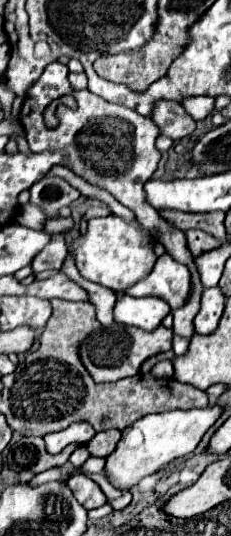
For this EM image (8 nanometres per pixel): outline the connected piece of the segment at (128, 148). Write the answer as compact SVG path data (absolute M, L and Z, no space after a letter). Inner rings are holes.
M55 61L45 67L43 75L27 91L25 103L19 113L19 121L25 129L27 143L33 151L65 151L65 155L69 155L69 169L75 175L83 177L87 183L91 183L95 187L109 191L119 203L129 207L137 215L137 221L141 225L145 225L147 231L153 231L153 235L165 247L165 251L175 261L181 261L191 269L193 283L195 283L193 295L181 309L177 309L173 313L173 317L175 317L173 331L179 331L181 337L191 339L193 337L193 319L199 313L199 297L201 297L203 287L201 287L199 275L195 271L193 257L187 249L185 233L181 229L177 229L175 225L171 225L167 219L163 219L157 209L147 205L145 193L143 193L143 185L151 179L153 171L157 169L159 157L161 157L161 153L155 149L155 139L159 137L159 129L155 127L155 123L151 119L137 115L137 111L133 111L129 107L113 105L113 103L101 99L99 95L93 95L89 89L81 89L81 91L73 89L67 75L69 75L67 65ZM67 93L71 93L77 99L77 109L71 111L67 115L67 119L63 119L63 123L59 123L55 129L47 129L43 123L45 107L53 99L63 97Z

